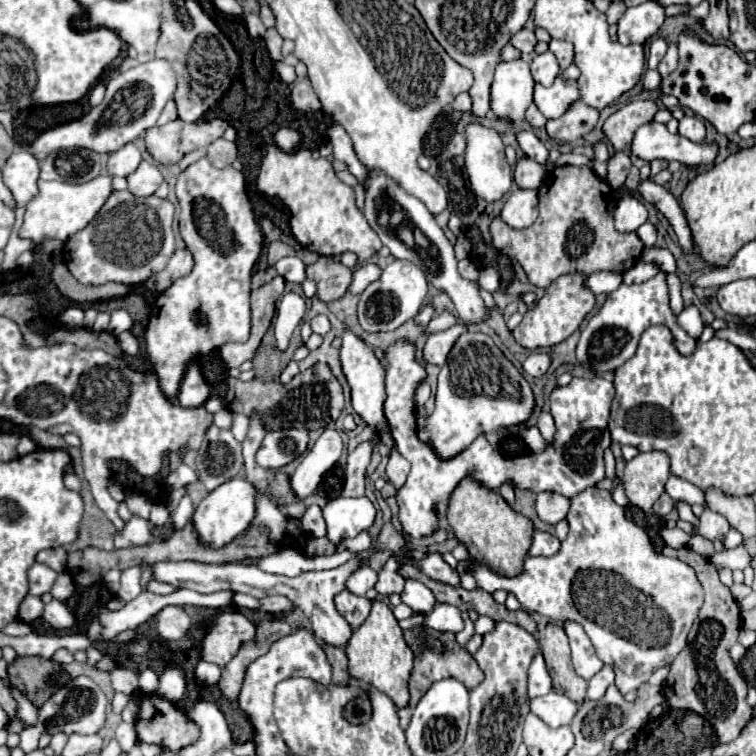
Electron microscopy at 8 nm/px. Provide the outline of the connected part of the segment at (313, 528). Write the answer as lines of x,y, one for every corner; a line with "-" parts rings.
317,504
307,506
305,514
299,518
299,524
301,524
303,532
309,536
317,536
317,538
325,536
325,522
321,516
321,508

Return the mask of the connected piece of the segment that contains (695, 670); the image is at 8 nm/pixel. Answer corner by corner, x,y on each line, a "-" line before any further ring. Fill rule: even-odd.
663,548
665,556
675,556
683,562
687,562
691,568
695,568
699,582
705,590
705,604
689,632
687,648
673,660
669,666
669,678
665,684
665,698
675,710
691,710
709,720
715,730
721,744
735,740
745,724
751,720
751,706
747,704
747,682
743,680
741,672
737,670
737,664
729,656
729,648
737,642
739,630
741,630
741,618
739,618
739,606
735,598
731,596
731,590
721,584
719,574
715,566
693,552
691,548

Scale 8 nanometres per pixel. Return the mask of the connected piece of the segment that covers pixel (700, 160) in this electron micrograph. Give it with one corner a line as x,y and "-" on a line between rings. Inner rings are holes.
649,122
641,126
631,144
631,152
643,160
677,160
685,166
705,166
711,164
719,154
719,144
715,142
691,142
679,134
671,134
665,124

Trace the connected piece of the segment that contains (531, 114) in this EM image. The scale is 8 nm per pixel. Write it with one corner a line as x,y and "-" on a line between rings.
531,104
529,108
527,108
527,122
533,126
533,128
543,128
545,126
545,122
547,122
547,118
539,112
539,108
535,106
535,104

